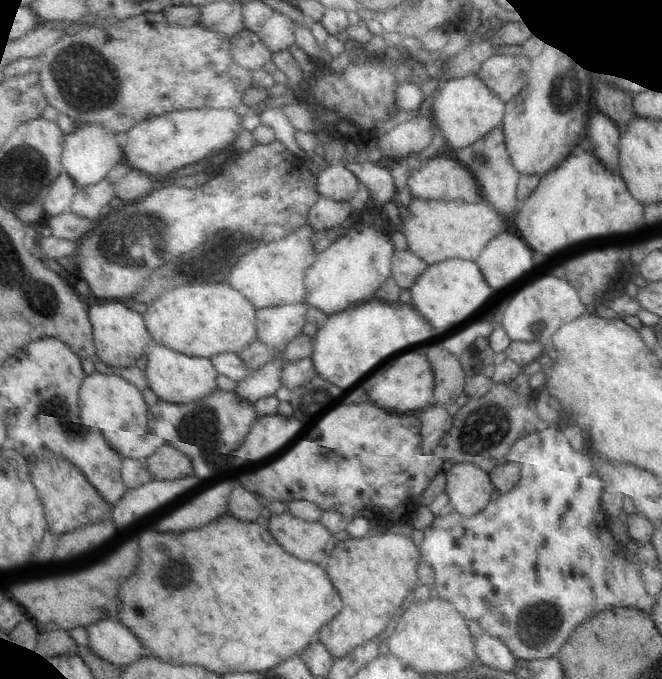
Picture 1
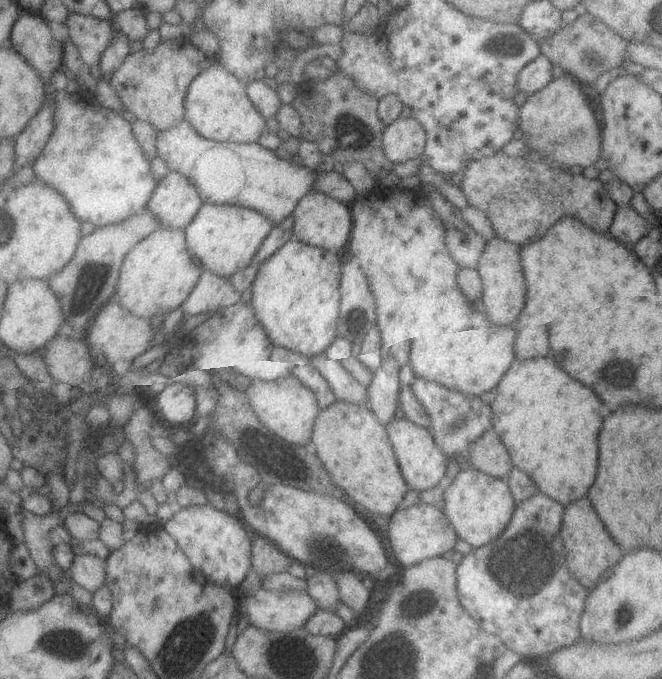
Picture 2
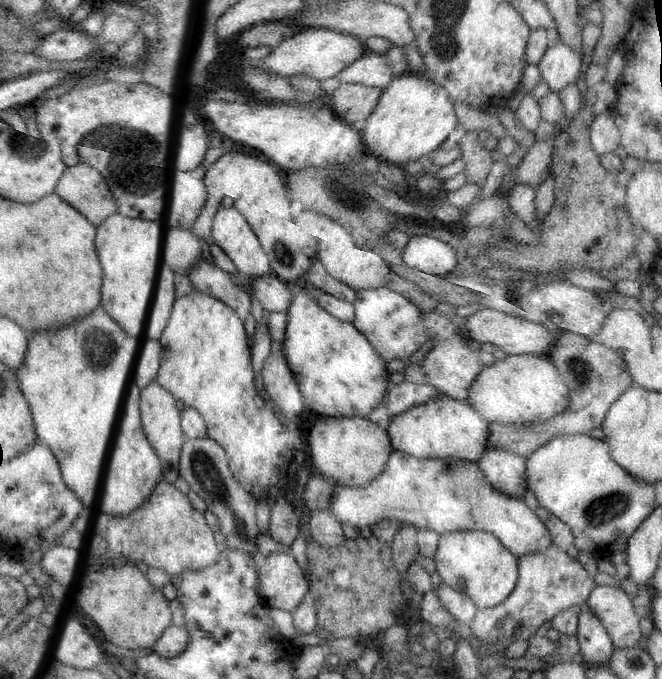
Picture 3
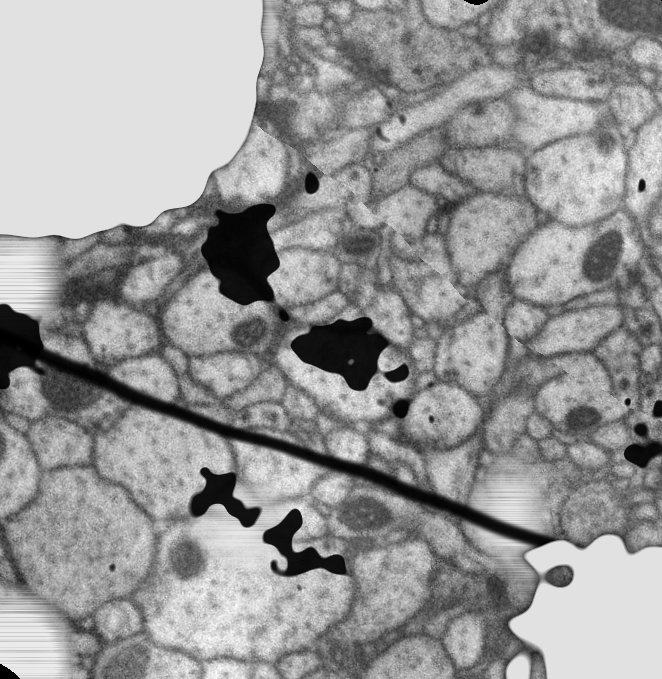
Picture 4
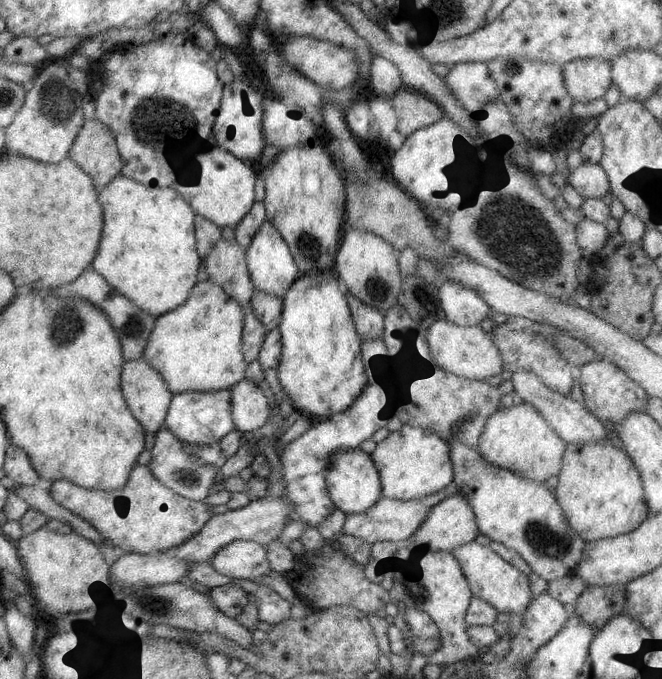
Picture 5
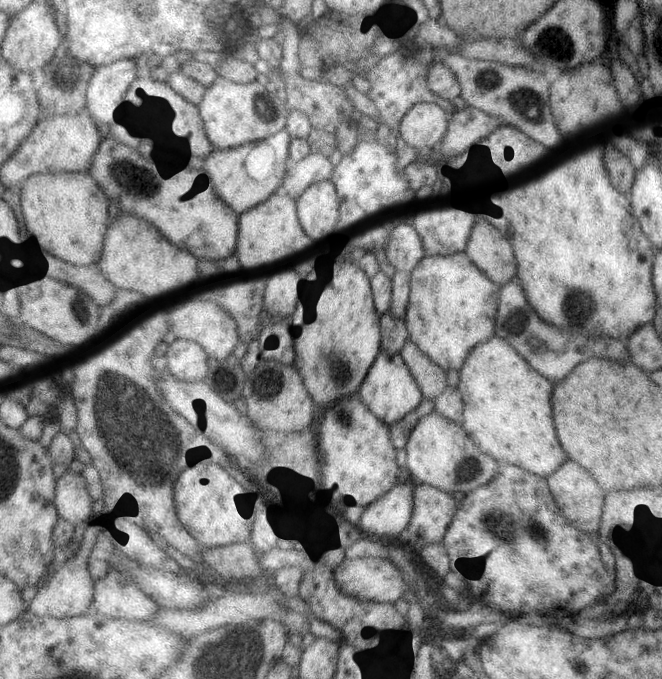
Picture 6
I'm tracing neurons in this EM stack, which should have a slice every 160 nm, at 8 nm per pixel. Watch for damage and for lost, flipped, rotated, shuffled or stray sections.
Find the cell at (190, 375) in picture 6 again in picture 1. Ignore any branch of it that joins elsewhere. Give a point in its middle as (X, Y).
(335, 181)

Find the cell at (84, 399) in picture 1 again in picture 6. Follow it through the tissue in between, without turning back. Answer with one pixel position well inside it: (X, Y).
(441, 454)

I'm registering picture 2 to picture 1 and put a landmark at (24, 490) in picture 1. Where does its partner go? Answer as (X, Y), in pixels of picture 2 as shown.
(600, 604)

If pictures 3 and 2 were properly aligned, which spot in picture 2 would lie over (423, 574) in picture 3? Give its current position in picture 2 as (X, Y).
(276, 112)

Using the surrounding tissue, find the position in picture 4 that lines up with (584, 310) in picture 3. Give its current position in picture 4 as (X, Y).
(471, 117)

